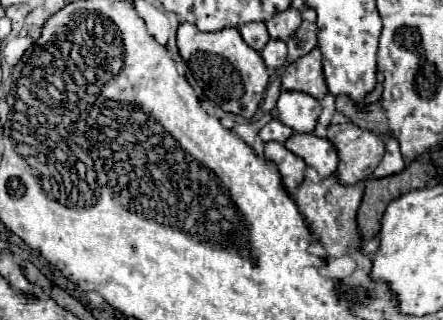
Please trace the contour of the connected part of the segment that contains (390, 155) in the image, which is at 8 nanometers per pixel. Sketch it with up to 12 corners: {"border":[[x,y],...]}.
{"border":[[387,139],[385,157],[373,175],[395,175],[405,167],[397,139]]}

